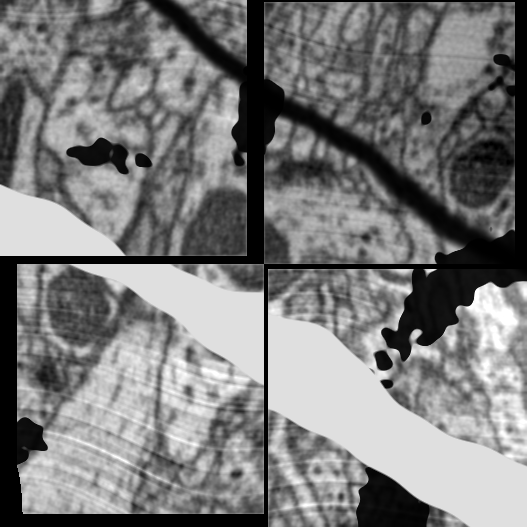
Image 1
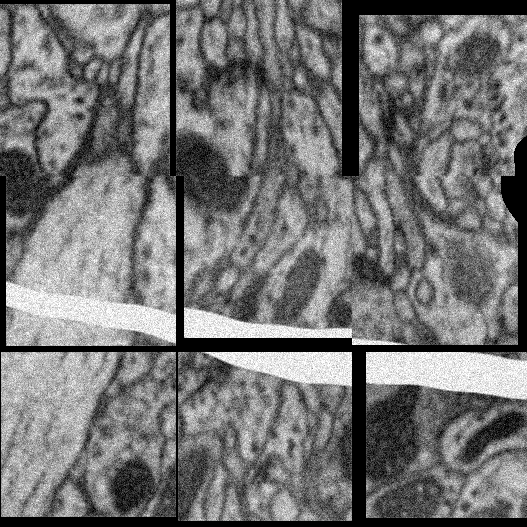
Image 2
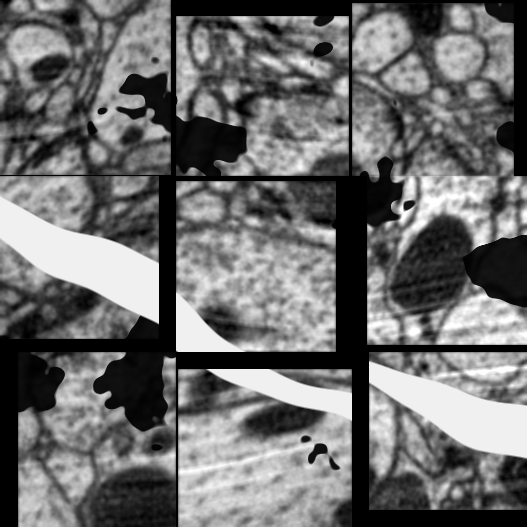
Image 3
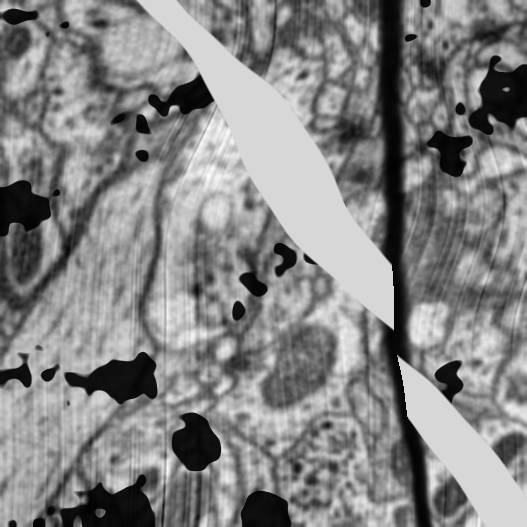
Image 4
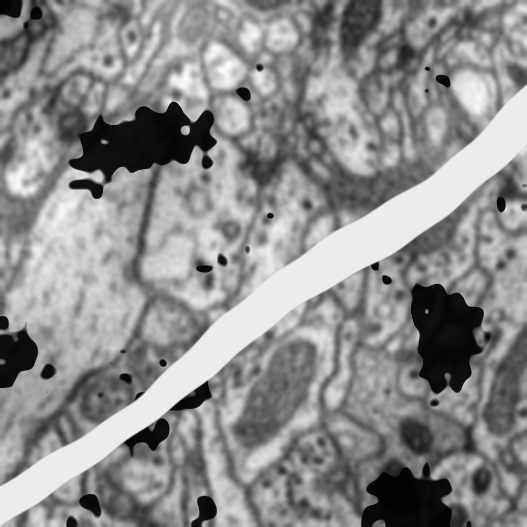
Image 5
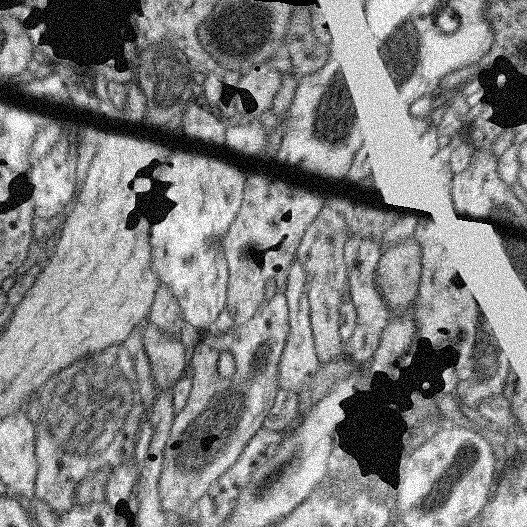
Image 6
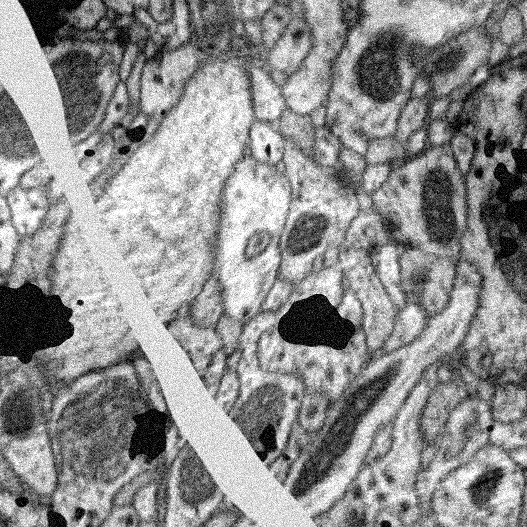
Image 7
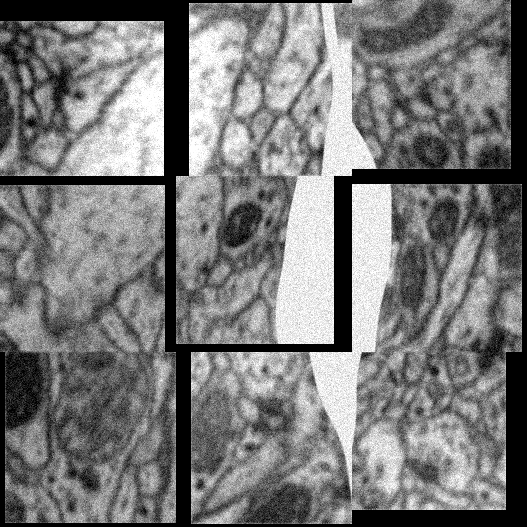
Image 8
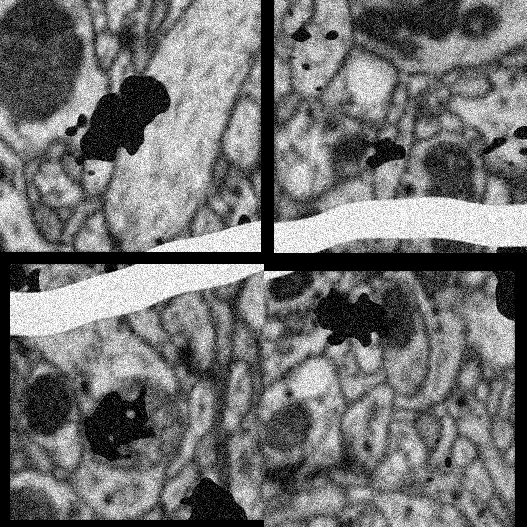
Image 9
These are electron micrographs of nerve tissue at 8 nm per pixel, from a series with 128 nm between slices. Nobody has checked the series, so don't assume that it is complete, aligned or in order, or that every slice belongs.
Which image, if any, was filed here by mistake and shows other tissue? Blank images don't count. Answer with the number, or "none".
3

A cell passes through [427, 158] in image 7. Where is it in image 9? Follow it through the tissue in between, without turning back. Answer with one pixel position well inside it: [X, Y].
[444, 186]

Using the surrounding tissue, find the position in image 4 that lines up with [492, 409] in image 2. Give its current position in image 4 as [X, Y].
[504, 429]

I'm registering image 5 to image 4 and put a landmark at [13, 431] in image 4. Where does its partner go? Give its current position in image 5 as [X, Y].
[0, 394]

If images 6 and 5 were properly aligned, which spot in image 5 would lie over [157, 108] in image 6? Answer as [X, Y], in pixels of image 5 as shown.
[178, 49]

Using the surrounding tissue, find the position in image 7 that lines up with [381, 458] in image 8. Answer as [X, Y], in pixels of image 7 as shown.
[407, 510]

